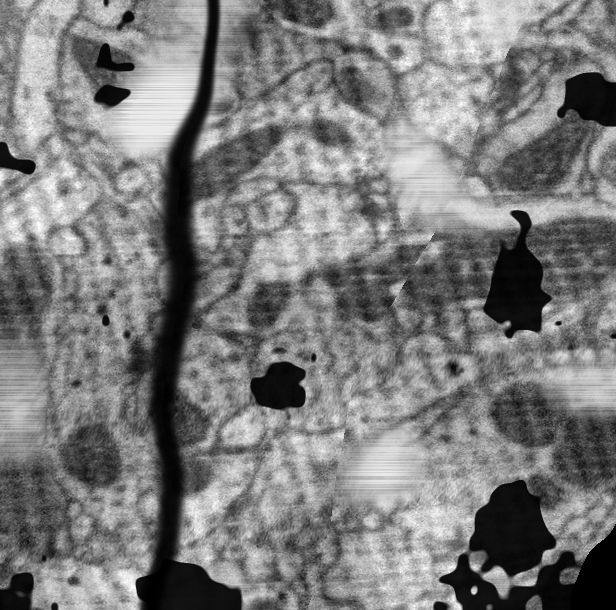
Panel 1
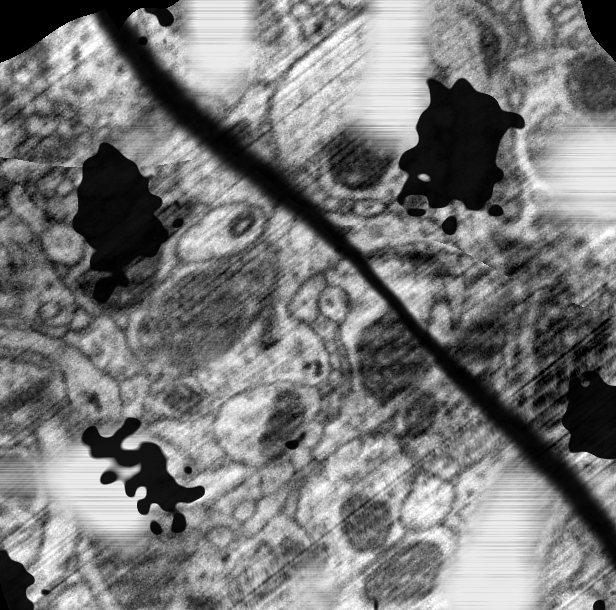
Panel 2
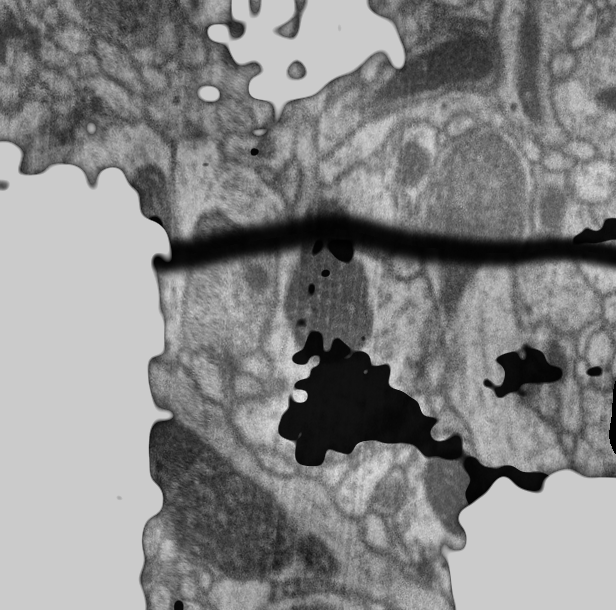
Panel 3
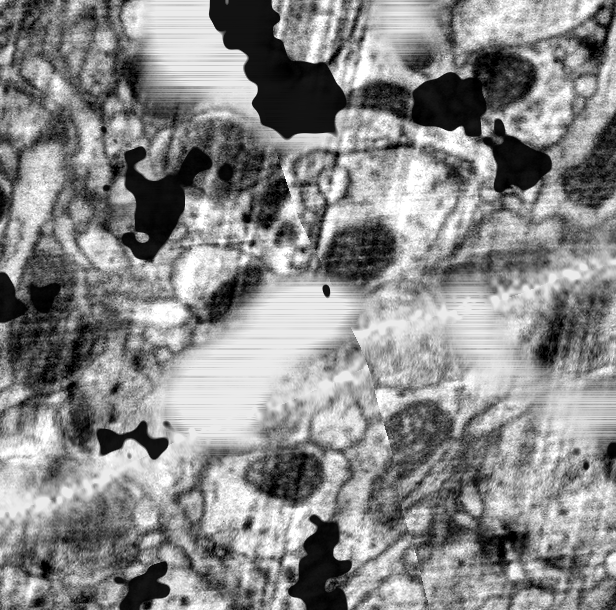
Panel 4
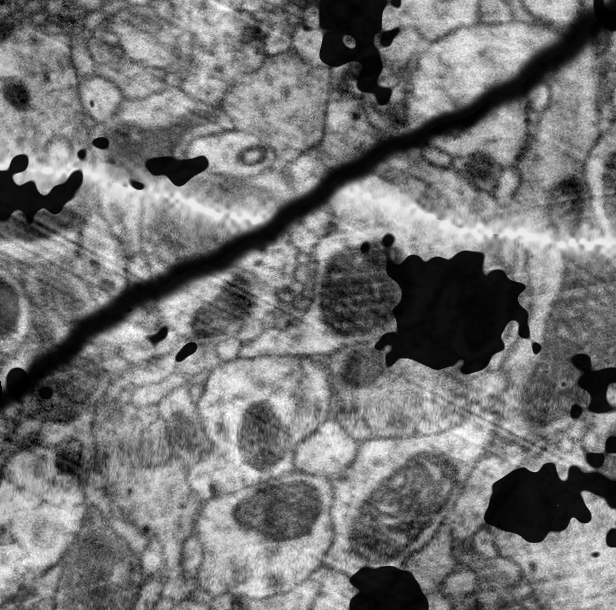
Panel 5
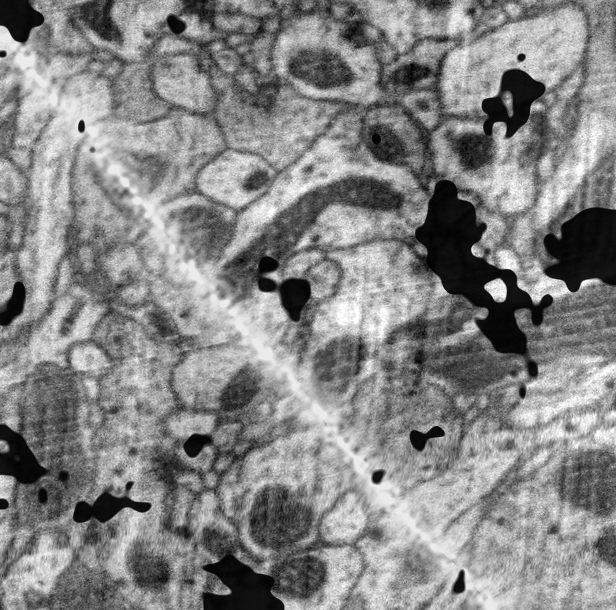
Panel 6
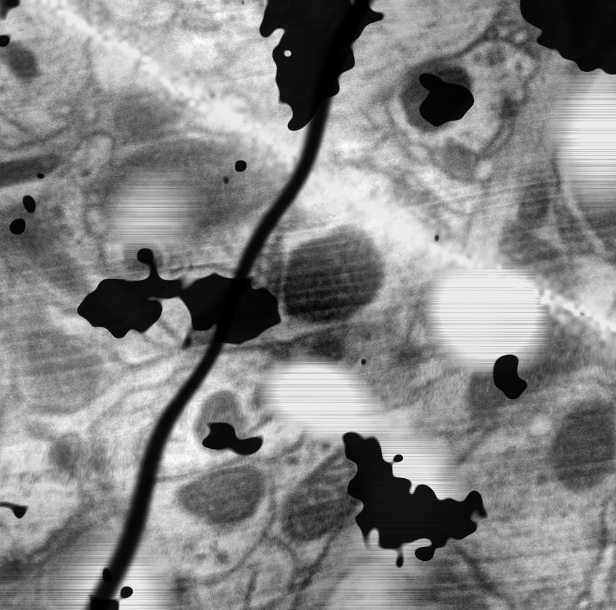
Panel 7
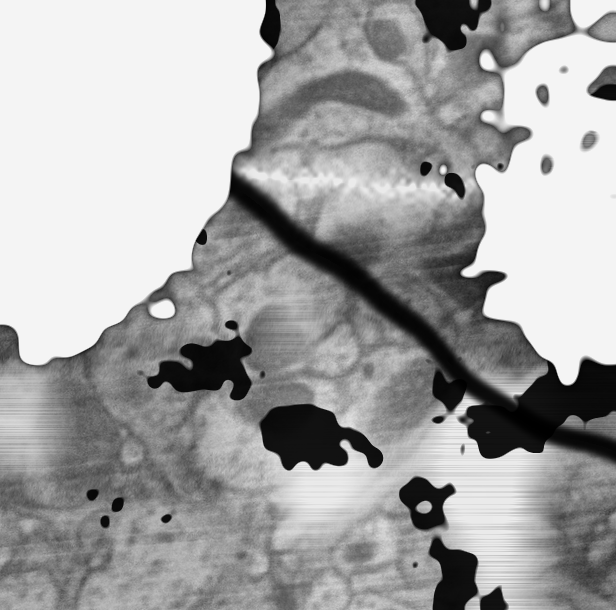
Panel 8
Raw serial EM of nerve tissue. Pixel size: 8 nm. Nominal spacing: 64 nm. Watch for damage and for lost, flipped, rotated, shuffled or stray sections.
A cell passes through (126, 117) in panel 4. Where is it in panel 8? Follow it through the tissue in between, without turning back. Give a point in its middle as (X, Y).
(334, 88)

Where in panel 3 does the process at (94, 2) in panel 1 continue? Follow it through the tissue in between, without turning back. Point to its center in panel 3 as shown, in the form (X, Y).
(595, 183)

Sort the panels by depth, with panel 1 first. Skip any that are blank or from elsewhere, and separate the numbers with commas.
1, 6, 8, 4, 2, 5, 7, 3

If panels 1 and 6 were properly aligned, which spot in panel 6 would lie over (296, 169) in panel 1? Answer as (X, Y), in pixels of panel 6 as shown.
(341, 232)

